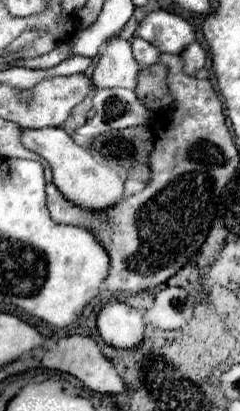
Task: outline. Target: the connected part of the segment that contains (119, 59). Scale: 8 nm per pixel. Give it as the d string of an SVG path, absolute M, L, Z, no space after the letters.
M120 36L106 40L98 56L100 60L92 74L96 88L114 88L114 86L134 88L136 86L136 74L140 66L132 56L128 40Z

